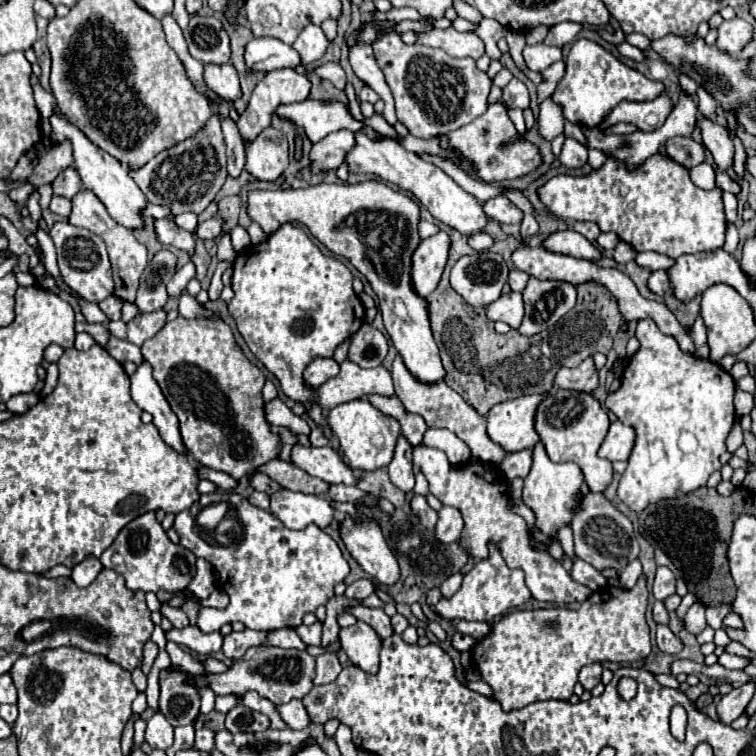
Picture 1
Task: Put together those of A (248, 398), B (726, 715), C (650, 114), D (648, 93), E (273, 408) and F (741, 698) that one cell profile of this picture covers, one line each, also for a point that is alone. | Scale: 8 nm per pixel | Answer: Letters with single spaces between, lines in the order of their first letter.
A
B F
C
D
E

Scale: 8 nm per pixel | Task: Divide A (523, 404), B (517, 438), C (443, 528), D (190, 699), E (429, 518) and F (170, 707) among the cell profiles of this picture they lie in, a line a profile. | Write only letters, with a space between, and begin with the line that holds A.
A B
C
D F
E

